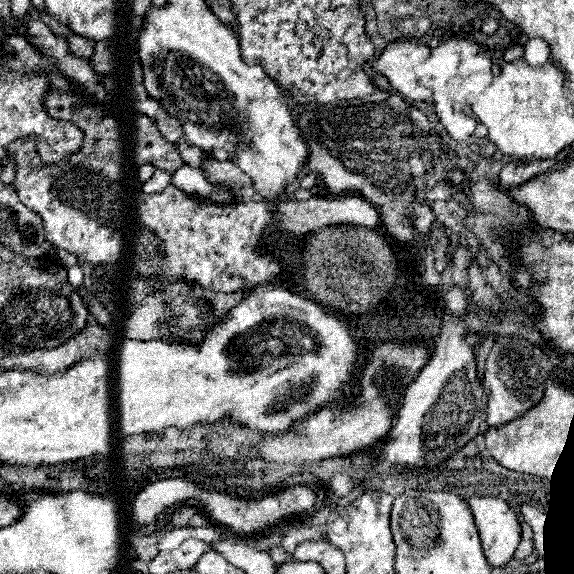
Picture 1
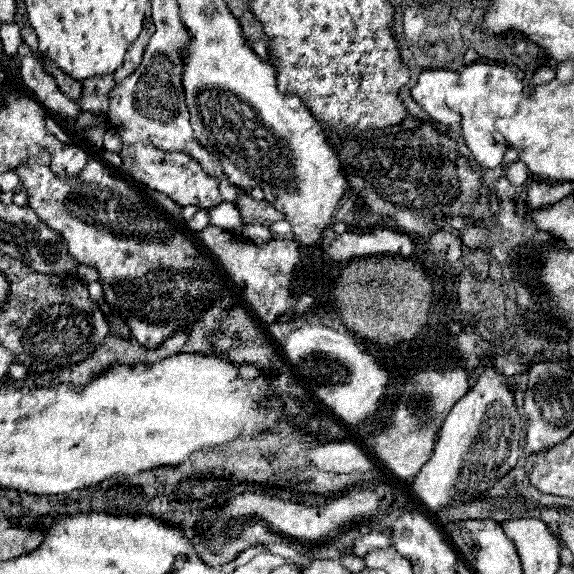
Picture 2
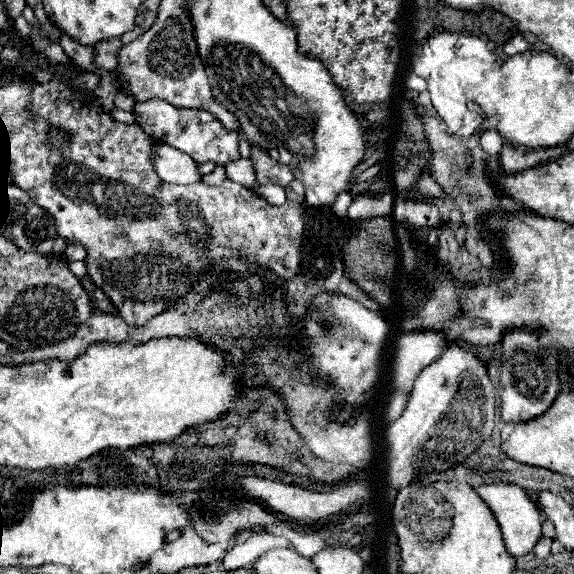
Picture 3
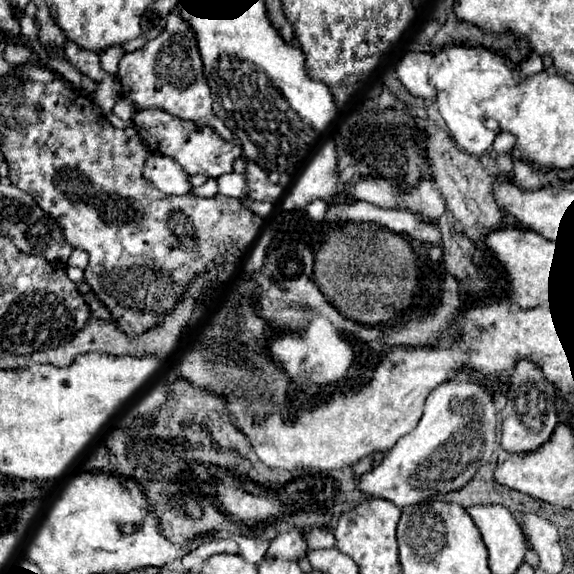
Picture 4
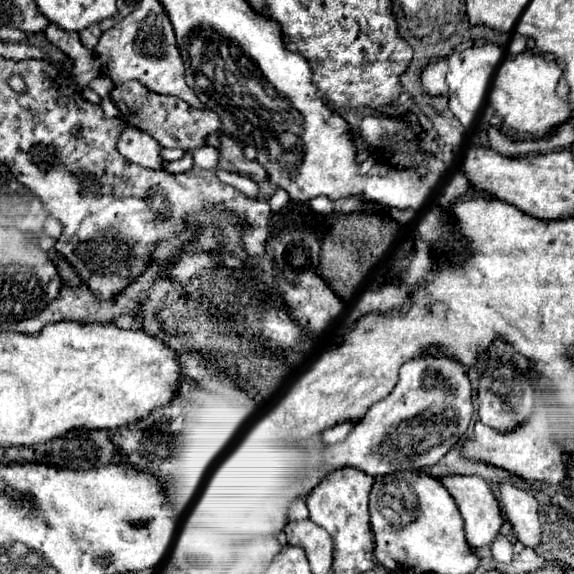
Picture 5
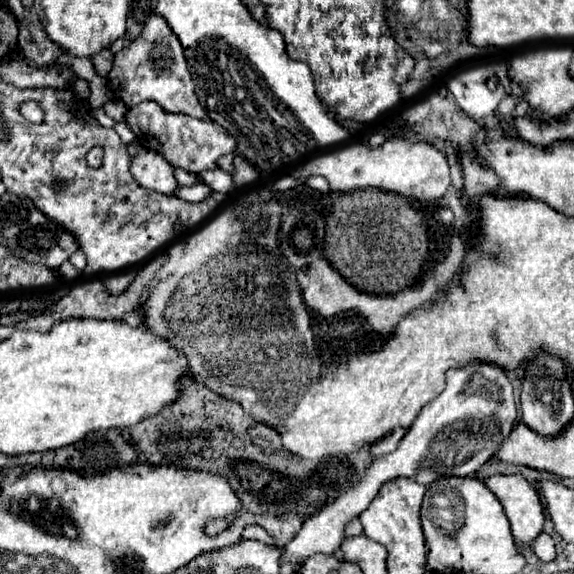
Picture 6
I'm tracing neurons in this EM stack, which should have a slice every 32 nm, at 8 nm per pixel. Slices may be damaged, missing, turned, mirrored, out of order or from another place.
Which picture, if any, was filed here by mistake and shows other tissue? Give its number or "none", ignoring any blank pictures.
none

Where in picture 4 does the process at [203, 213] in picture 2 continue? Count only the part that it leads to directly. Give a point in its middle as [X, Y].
[209, 190]

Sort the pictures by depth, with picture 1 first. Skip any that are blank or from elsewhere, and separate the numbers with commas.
1, 2, 3, 4, 5, 6

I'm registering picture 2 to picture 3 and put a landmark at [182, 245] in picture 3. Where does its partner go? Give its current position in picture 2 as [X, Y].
[191, 259]

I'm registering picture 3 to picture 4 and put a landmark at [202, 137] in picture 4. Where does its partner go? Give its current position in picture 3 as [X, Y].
[202, 124]

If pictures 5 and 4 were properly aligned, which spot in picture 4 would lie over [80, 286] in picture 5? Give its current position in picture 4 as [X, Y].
[107, 315]

